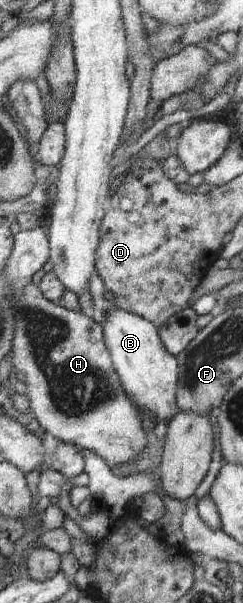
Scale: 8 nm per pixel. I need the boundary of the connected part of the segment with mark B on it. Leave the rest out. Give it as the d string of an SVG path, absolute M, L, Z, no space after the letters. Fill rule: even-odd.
M120 307L106 315L105 321L99 323L99 326L102 327L104 343L125 395L140 409L144 409L154 419L154 423L170 422L178 411L175 399L178 363L175 357L164 349L158 329L146 319Z

